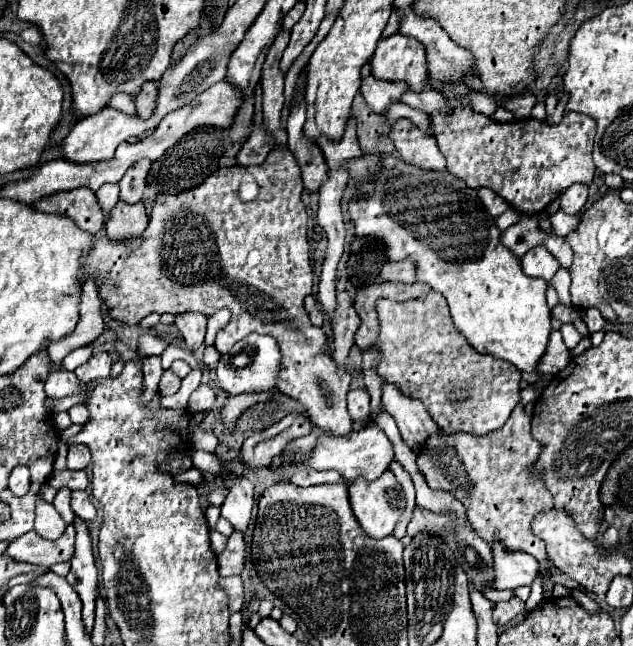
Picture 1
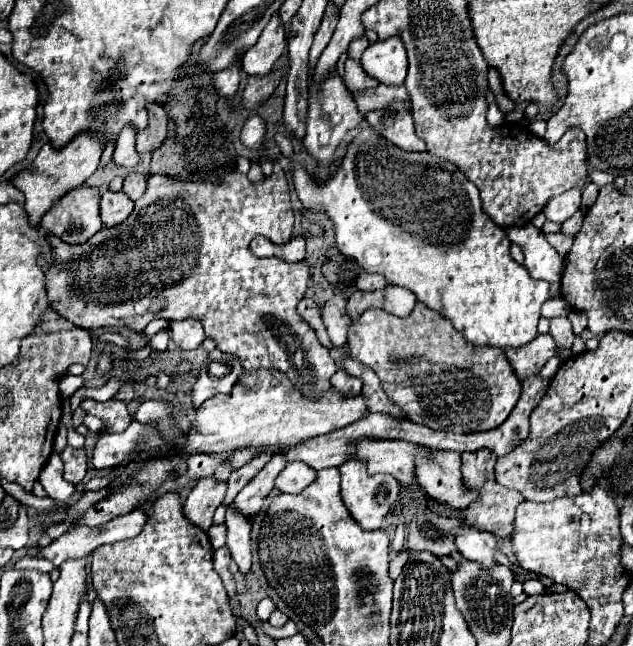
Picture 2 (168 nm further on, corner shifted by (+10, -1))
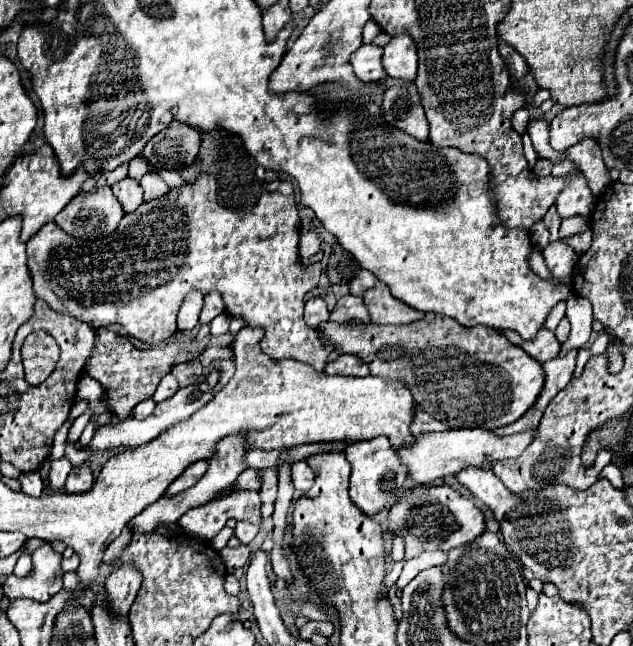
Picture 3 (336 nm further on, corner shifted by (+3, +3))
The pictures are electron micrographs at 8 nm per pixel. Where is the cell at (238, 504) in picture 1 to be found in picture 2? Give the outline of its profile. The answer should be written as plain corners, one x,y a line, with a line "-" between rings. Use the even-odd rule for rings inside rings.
227,506
225,514
225,526
227,526
227,548
237,562
239,570
247,574
251,570
251,522
247,516
237,512
235,506

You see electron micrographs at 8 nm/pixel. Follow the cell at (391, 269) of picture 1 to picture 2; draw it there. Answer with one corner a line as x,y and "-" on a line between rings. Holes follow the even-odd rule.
361,272
359,276
357,276
357,288
359,290
377,290
377,288
385,288
389,282
383,278
383,276
379,276
379,274
369,274
369,272

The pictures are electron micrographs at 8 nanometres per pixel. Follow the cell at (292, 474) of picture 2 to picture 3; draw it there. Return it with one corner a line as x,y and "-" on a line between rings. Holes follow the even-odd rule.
304,460
292,464
292,484
296,490
306,492
308,488
312,488
312,480
314,480
314,472

